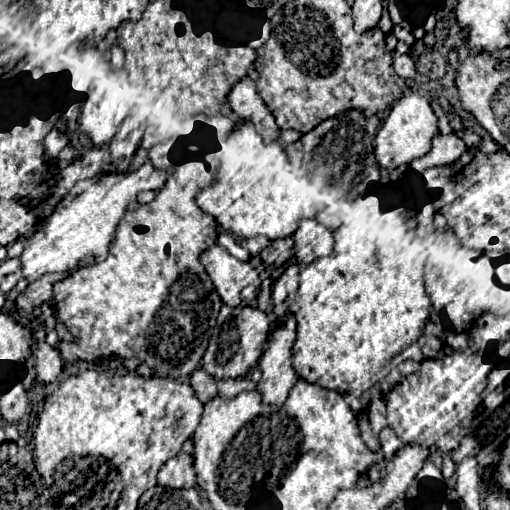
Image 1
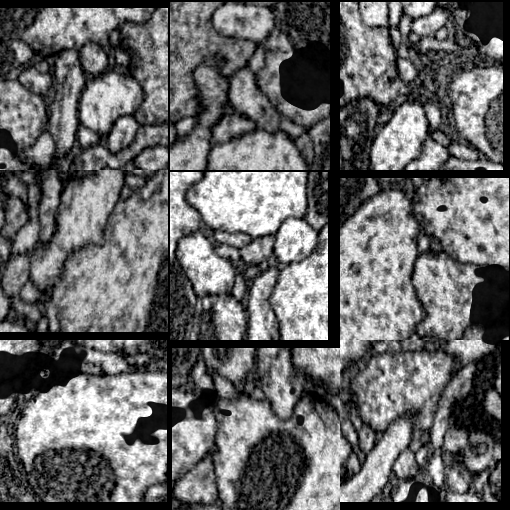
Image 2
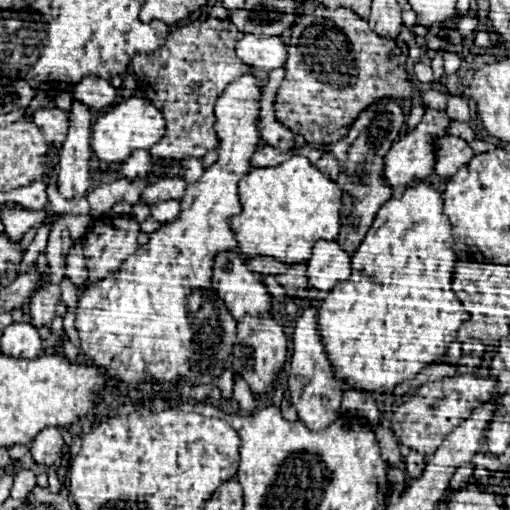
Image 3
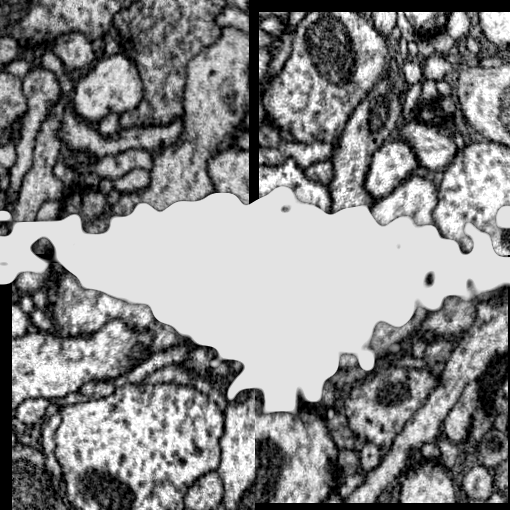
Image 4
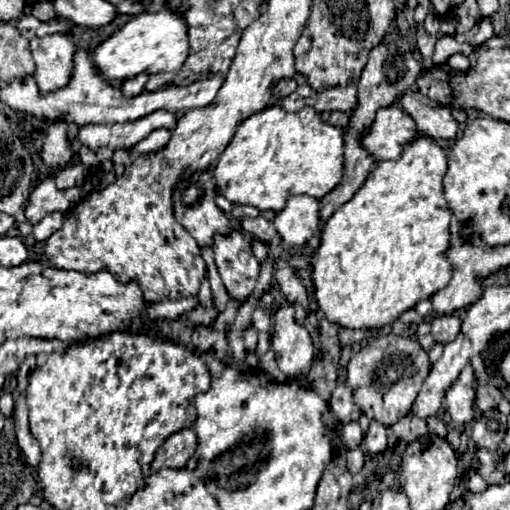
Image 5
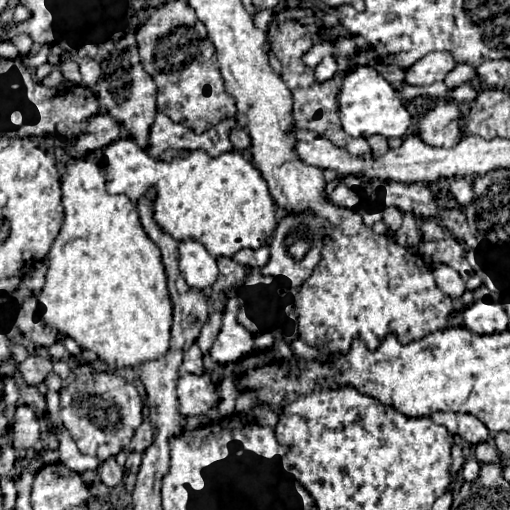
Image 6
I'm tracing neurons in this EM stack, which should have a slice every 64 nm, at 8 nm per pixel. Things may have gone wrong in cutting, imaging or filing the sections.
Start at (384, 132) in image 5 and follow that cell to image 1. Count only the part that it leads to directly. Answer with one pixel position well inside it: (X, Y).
(407, 136)

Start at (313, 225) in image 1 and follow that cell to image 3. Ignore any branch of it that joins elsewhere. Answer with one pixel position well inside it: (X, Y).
(329, 265)

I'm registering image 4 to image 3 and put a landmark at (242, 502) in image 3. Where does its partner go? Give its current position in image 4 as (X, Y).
(220, 493)

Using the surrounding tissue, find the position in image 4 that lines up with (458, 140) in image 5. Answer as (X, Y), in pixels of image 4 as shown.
(451, 164)

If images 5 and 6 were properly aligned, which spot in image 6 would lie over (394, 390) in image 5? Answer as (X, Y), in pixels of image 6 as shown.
(91, 425)

